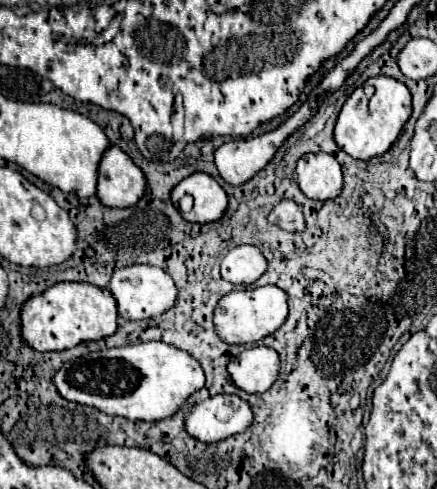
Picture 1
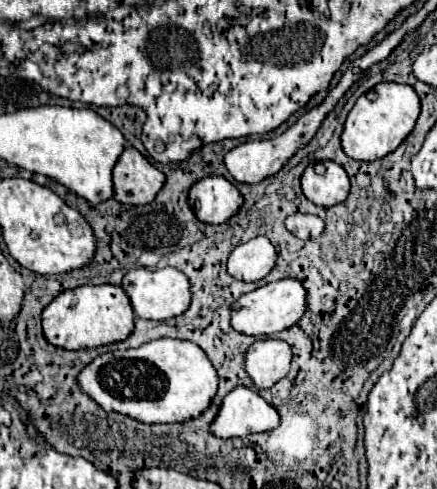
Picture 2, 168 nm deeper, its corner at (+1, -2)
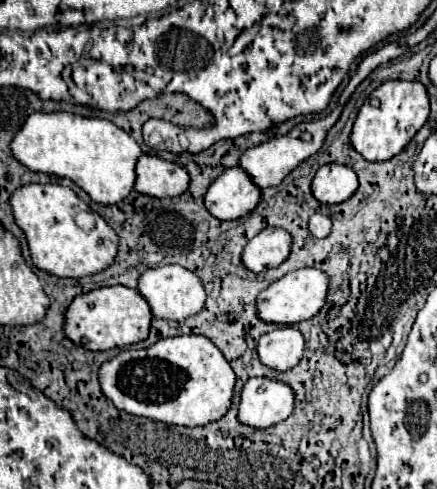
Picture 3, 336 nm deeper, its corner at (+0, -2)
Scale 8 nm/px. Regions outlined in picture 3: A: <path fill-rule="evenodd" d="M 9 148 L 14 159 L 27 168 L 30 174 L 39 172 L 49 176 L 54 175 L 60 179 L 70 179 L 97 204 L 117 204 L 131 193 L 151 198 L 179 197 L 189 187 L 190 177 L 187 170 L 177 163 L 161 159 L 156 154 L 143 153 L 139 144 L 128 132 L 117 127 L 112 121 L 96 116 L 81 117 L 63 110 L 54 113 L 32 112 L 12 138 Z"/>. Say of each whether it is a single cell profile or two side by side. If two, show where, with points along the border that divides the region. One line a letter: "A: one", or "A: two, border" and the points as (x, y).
A: two, border (142, 152), (134, 165), (135, 179), (132, 188), (133, 192)

